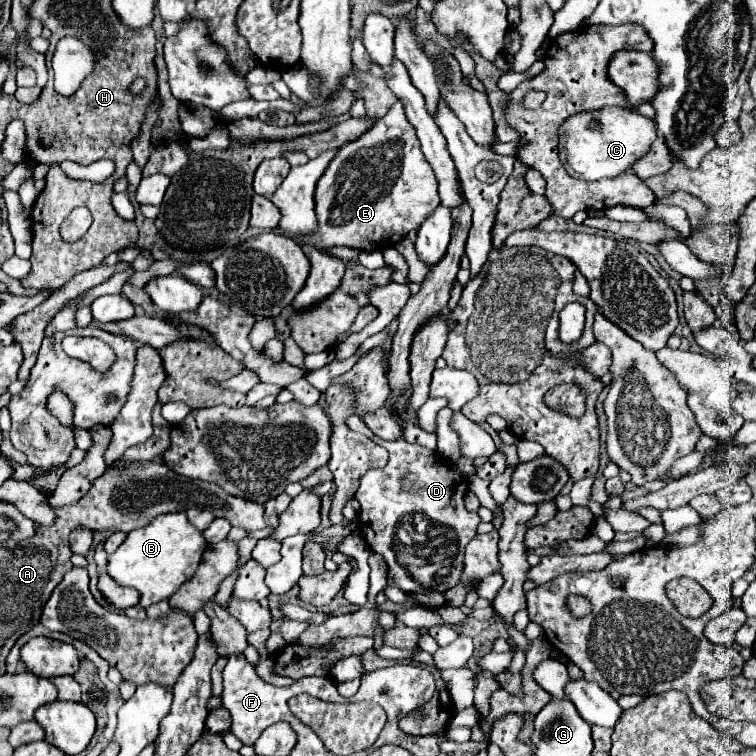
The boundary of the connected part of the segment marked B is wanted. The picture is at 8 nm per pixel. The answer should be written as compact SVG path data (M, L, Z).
M183 512L161 514L159 518L153 518L145 528L131 530L127 534L117 552L109 556L107 574L121 586L137 588L141 594L141 606L149 608L151 604L171 598L179 586L195 574L195 568L199 566L205 550L207 542L203 532L191 526Z

